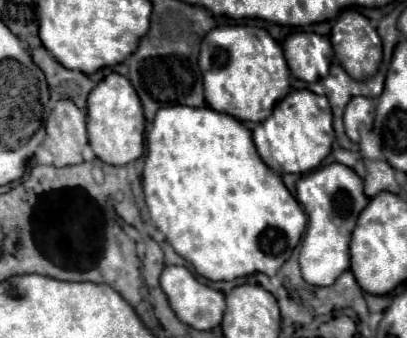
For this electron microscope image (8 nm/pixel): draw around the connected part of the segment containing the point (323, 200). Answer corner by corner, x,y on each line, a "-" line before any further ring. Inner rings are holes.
331,163
305,173
297,181
295,196
309,217
309,225
299,253
303,279
315,287
333,285
335,279
349,269
351,231
355,227
359,213
369,201
363,193
363,181
353,169
341,163

